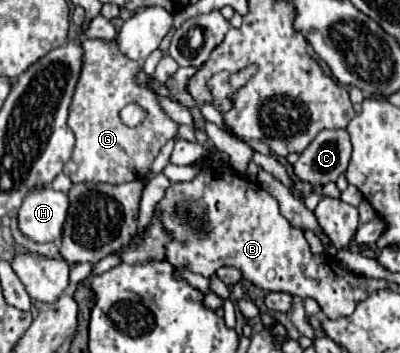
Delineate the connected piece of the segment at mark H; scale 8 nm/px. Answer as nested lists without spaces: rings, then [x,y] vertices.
[[[32,189],[18,209],[18,227],[32,241],[58,241],[66,221],[68,195],[52,189]]]

